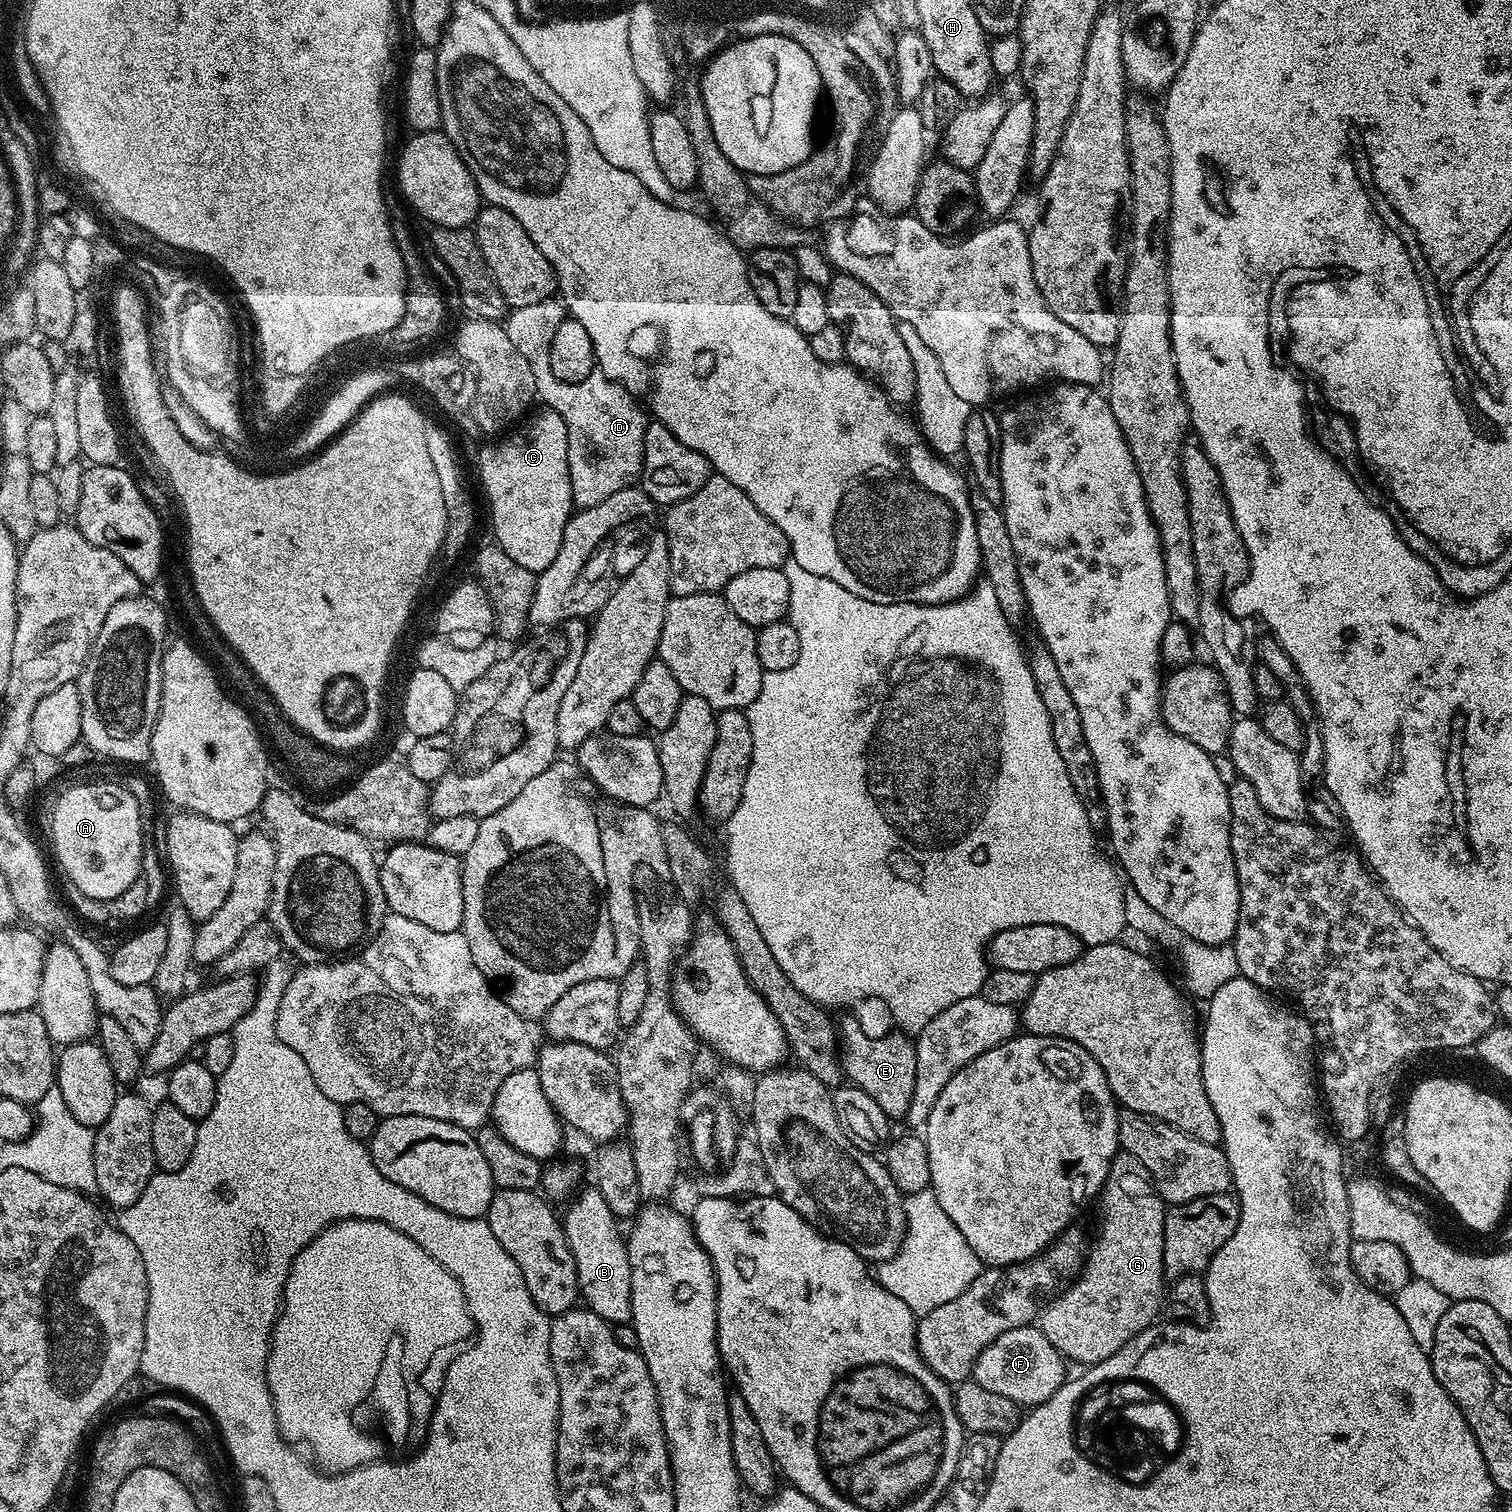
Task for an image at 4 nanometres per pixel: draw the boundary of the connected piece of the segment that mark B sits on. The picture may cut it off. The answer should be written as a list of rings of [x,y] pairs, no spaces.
[[[595,1186],[586,1188],[577,1191],[571,1197],[570,1203],[567,1205],[567,1207],[569,1206],[568,1213],[563,1213],[562,1216],[564,1233],[568,1239],[570,1250],[574,1254],[574,1266],[576,1267],[580,1296],[590,1311],[607,1320],[609,1324],[613,1326],[627,1324],[632,1319],[632,1287],[630,1286],[628,1246],[622,1232],[620,1236],[619,1226],[616,1225],[619,1224],[618,1218],[612,1213],[610,1206],[606,1206],[606,1198],[602,1198],[602,1194]]]

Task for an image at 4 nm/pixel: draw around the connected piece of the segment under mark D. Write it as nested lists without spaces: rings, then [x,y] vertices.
[[[553,298],[533,302],[531,306],[518,306],[511,309],[503,321],[503,325],[510,342],[514,342],[515,348],[522,353],[522,358],[526,358],[526,362],[530,362],[530,370],[534,370],[537,397],[541,401],[545,400],[548,403],[545,405],[551,411],[559,414],[562,422],[566,422],[572,503],[577,509],[583,510],[590,506],[598,506],[598,502],[606,502],[606,498],[610,498],[610,494],[618,494],[618,490],[637,483],[642,470],[644,439],[650,420],[637,397],[633,396],[631,392],[627,392],[621,384],[606,378],[599,370],[591,372],[577,384],[562,382],[558,378],[554,378],[554,374],[550,370],[550,342],[565,318],[566,309],[563,299]]]

